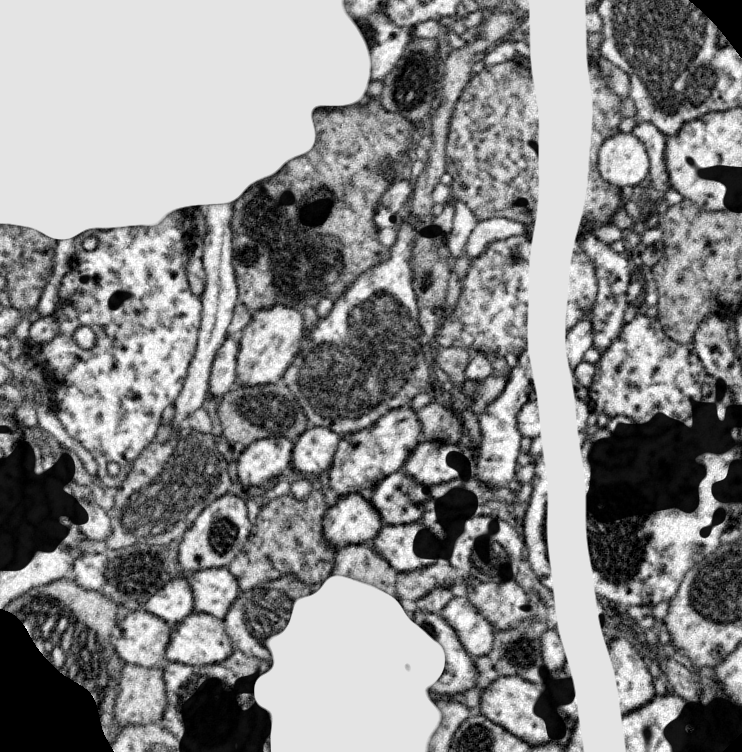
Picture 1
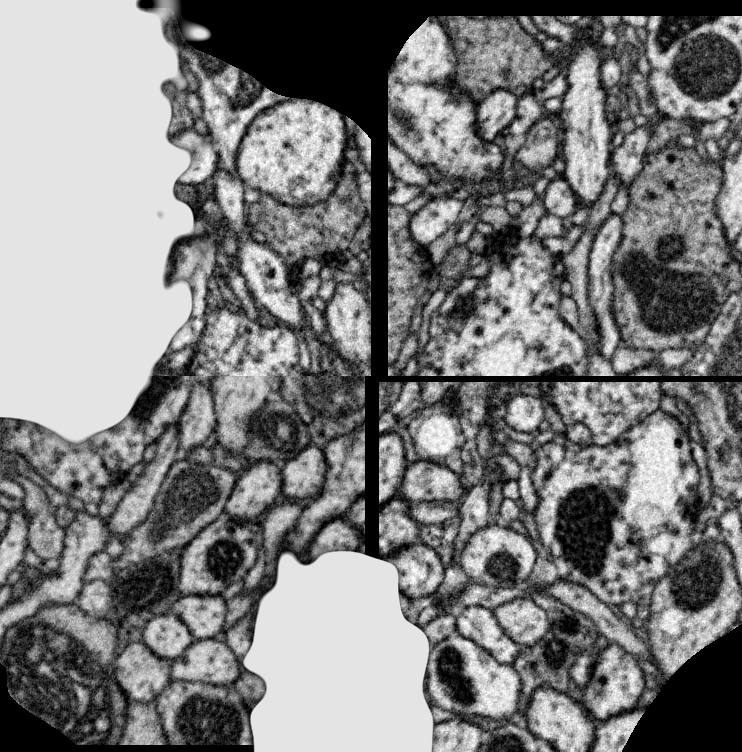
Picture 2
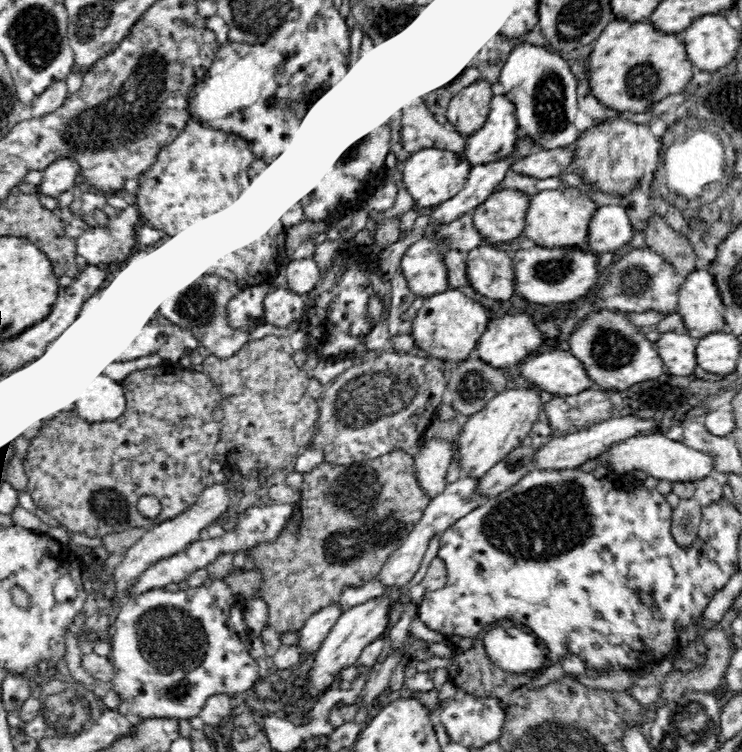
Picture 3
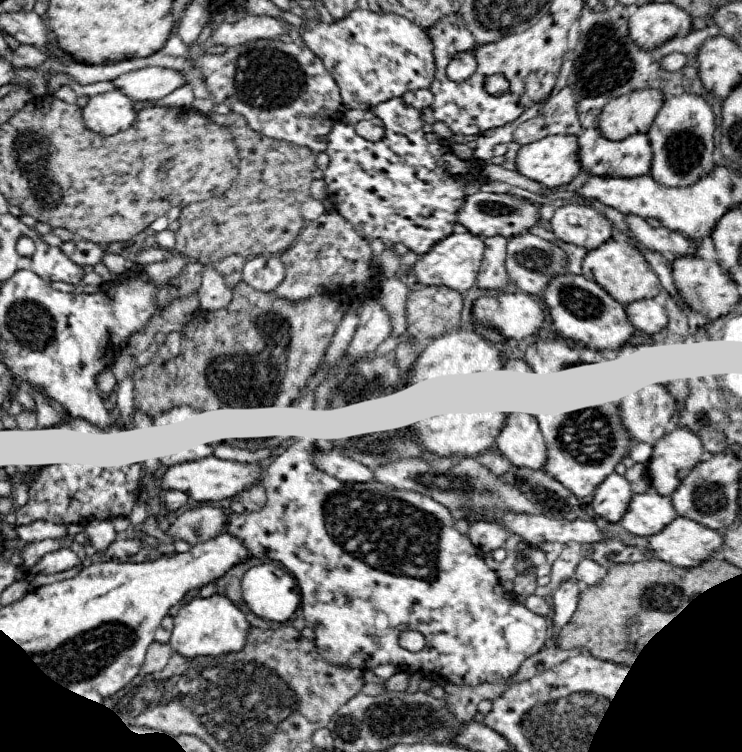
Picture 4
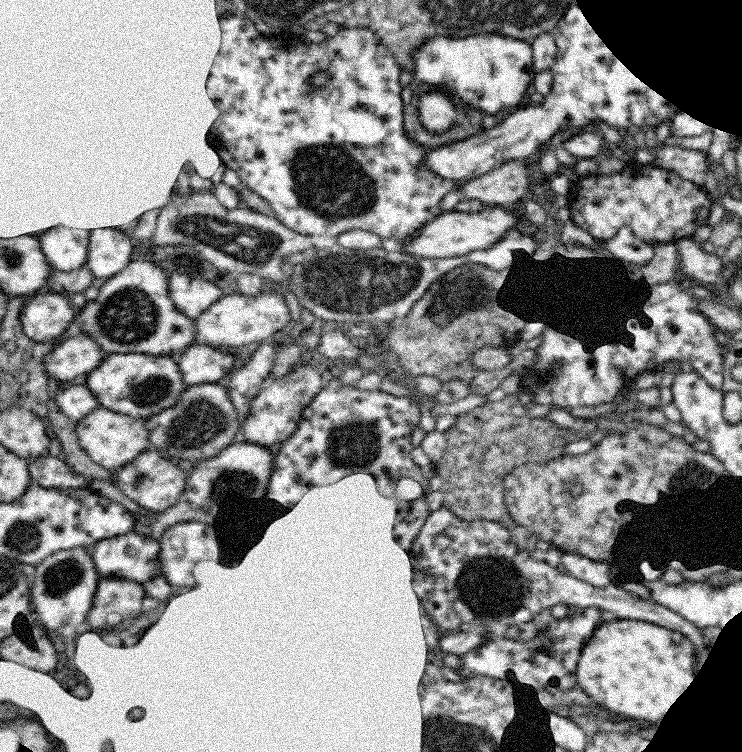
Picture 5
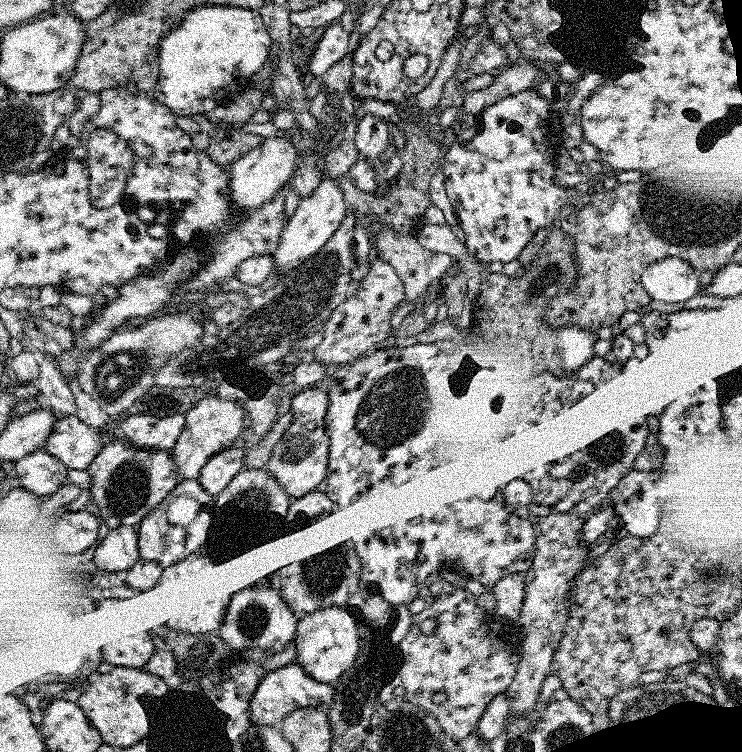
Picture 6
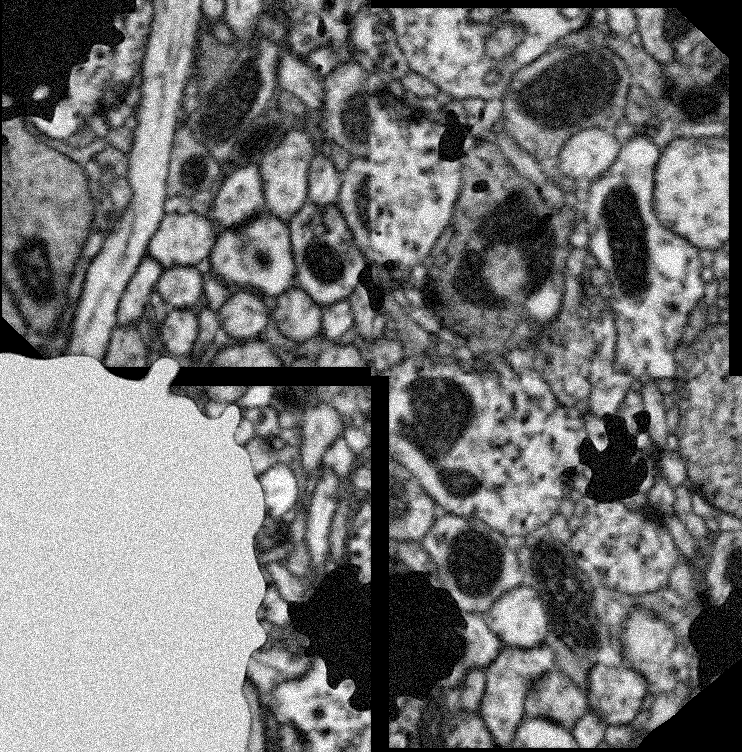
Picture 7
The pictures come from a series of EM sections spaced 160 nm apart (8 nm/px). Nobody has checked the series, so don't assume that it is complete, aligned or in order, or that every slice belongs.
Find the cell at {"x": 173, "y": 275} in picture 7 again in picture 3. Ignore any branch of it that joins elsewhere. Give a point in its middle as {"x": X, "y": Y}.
{"x": 716, "y": 352}

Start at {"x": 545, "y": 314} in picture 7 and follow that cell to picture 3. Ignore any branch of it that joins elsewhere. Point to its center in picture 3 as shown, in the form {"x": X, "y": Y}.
{"x": 268, "y": 419}

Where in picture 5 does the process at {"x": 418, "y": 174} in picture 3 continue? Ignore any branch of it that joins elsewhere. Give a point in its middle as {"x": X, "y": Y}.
{"x": 193, "y": 552}

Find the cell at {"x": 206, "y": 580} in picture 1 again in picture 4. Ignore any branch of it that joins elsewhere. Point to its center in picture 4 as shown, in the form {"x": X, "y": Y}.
{"x": 610, "y": 499}

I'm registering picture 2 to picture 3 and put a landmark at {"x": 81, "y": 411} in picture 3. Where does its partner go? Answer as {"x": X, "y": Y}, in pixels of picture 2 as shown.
{"x": 192, "y": 136}

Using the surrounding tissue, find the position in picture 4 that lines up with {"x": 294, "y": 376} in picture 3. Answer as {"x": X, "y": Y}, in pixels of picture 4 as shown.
{"x": 300, "y": 186}

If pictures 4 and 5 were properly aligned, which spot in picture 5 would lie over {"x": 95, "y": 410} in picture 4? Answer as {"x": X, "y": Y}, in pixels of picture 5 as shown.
{"x": 644, "y": 253}

